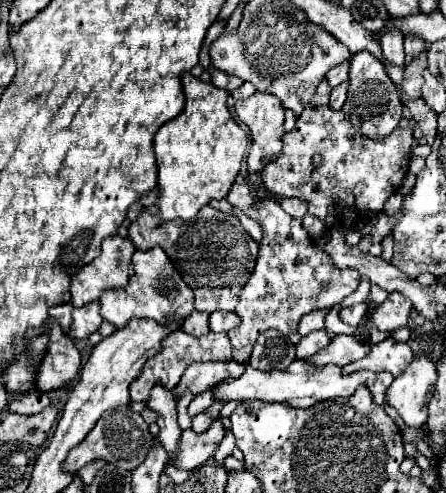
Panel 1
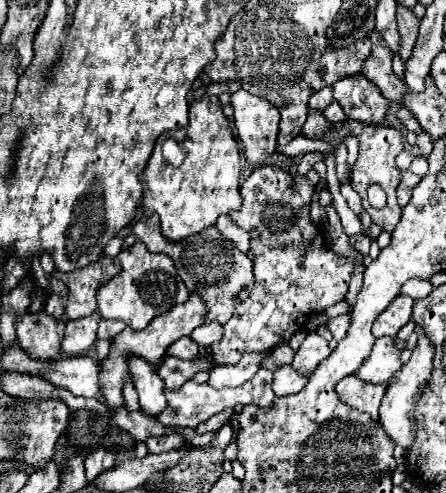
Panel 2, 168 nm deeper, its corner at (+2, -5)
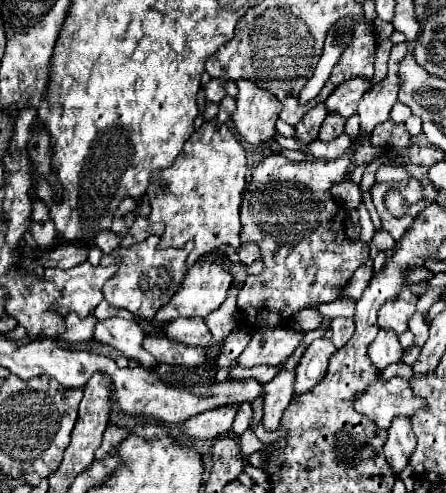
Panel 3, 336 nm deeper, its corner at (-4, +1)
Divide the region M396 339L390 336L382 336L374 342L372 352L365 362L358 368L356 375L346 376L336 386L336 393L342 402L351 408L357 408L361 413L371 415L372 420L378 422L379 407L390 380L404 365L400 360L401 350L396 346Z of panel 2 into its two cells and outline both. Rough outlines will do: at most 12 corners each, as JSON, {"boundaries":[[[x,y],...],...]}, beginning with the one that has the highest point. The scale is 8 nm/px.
{"boundaries":[[[382,336],[356,372],[370,384],[389,383],[404,365],[396,339]],[[346,376],[336,386],[342,402],[378,422],[388,383]]]}

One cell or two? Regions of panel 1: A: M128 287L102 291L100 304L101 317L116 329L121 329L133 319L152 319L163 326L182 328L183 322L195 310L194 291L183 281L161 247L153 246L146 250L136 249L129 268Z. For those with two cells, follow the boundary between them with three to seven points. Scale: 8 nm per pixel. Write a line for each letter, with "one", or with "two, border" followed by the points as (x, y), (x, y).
A: one

